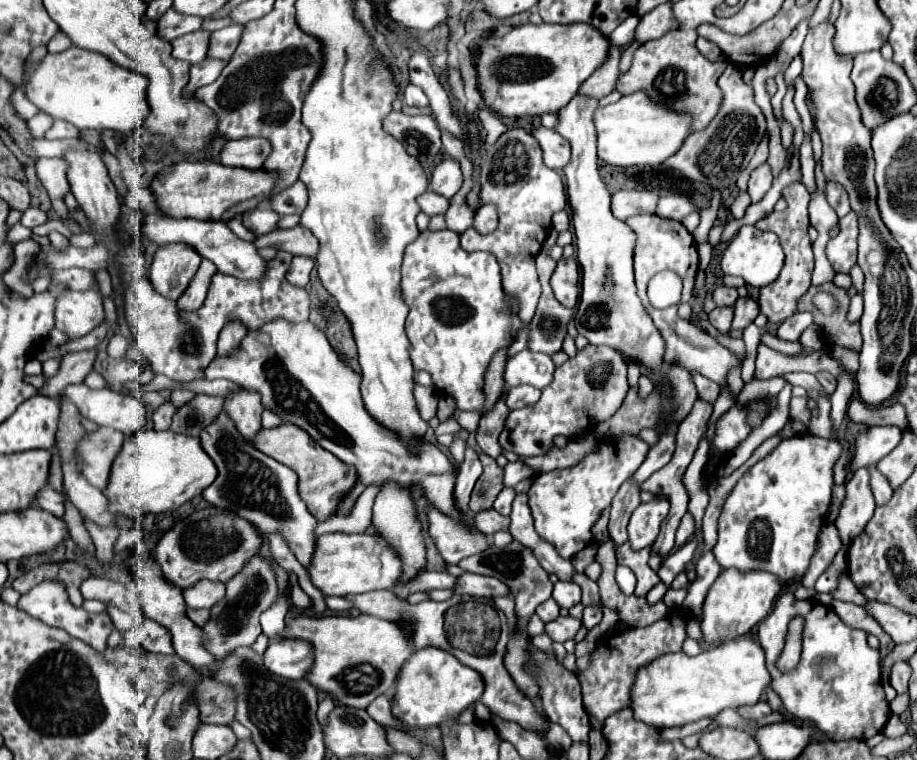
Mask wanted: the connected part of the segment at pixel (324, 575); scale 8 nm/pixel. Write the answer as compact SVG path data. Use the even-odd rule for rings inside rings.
M326 533L318 537L318 547L308 569L312 583L324 595L344 597L346 593L368 593L376 589L392 589L402 577L402 559L380 537L370 533Z

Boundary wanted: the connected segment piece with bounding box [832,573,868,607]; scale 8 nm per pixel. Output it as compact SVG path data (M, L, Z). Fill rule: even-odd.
M842 573L840 581L838 581L838 587L834 589L832 597L834 597L834 599L840 599L840 601L852 601L852 603L856 603L856 605L860 605L860 607L864 607L864 605L868 603L868 599L862 597L860 589L856 589L856 585L850 581L848 573Z

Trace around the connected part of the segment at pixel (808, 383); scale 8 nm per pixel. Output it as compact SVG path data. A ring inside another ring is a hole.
M784 373L782 375L788 383L792 385L798 385L798 387L804 387L804 389L812 389L814 383L818 383L818 379L810 373Z

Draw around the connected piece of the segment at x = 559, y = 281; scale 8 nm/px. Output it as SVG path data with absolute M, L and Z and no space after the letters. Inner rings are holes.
M574 257L560 259L550 283L552 283L556 299L564 307L574 309L576 303L578 303L578 293L580 293L580 287L578 287L578 263L576 263L576 259Z

